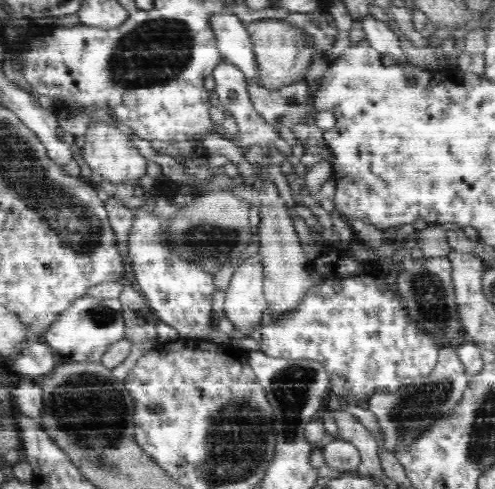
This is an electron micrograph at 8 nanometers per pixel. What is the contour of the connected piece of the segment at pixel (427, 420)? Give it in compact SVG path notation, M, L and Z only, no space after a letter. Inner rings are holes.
M455 345L439 347L440 352L432 372L418 380L415 385L402 386L396 392L378 391L369 402L369 409L374 412L383 431L383 446L390 452L396 452L398 445L409 445L436 420L445 417L455 408L469 385L468 376L462 361L456 355Z

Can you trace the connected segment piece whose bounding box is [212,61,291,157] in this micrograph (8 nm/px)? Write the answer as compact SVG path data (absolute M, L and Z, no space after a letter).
M222 61L220 65L216 66L212 75L214 76L214 81L216 81L215 94L220 100L219 106L224 107L224 109L232 115L232 119L234 119L238 125L239 134L237 144L241 147L243 154L246 154L248 148L253 144L261 146L264 144L273 144L283 154L287 154L291 157L291 146L288 144L288 141L282 139L280 135L278 135L278 131L276 131L271 124L268 124L252 105L245 75L242 73L242 70L237 68L234 64Z

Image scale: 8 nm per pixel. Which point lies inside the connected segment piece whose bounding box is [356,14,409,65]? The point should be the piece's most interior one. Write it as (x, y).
(378, 34)

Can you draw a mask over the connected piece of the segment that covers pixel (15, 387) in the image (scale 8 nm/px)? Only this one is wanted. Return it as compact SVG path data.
M19 377L11 387L12 396L16 399L16 406L21 414L28 418L39 419L42 416L43 389L38 381Z

